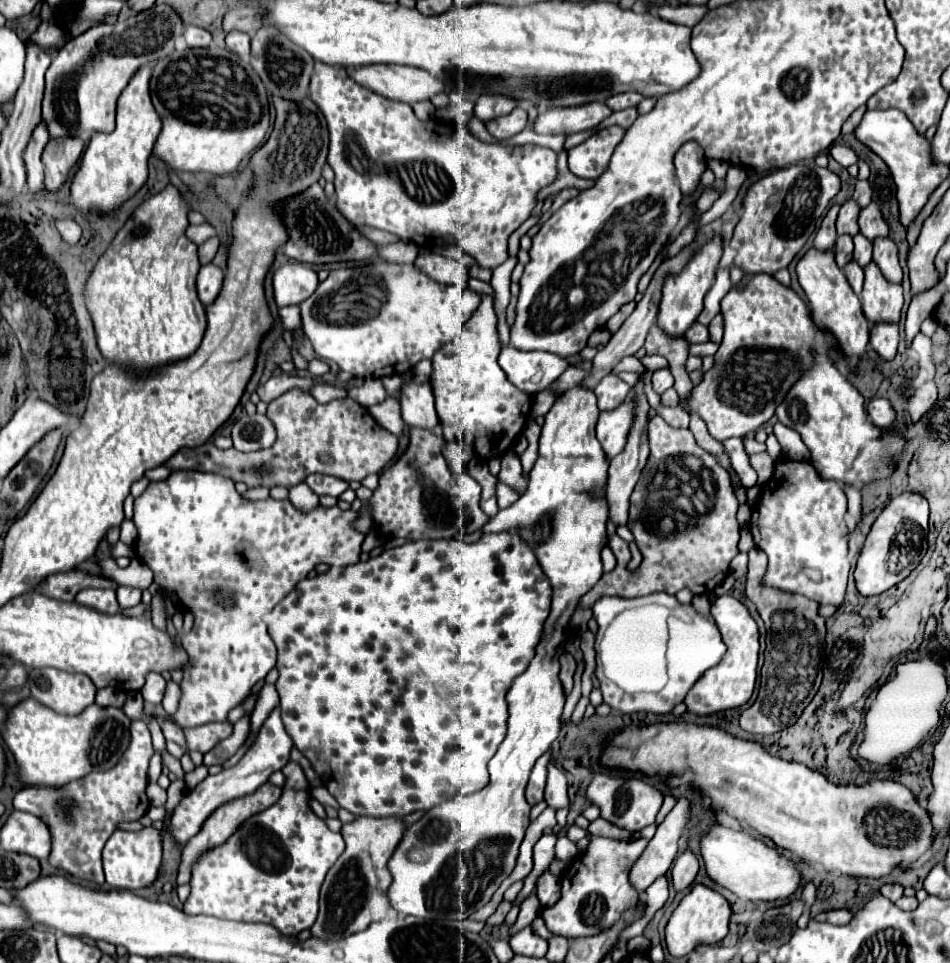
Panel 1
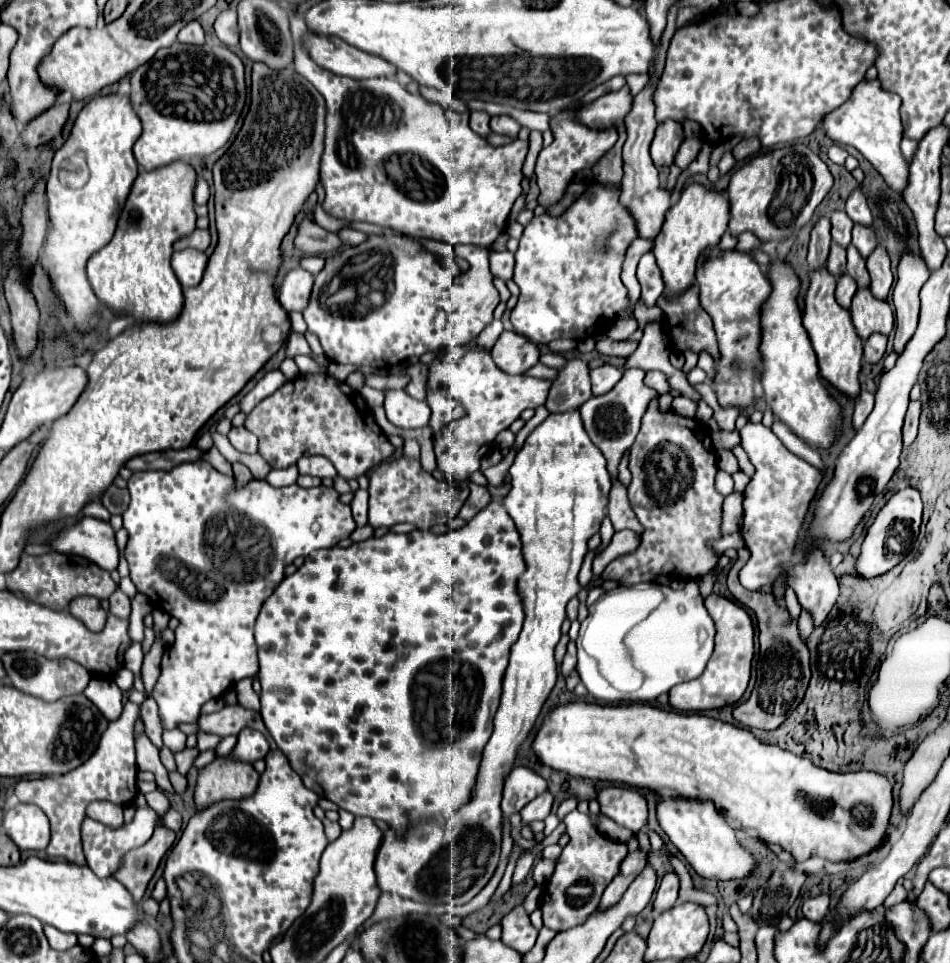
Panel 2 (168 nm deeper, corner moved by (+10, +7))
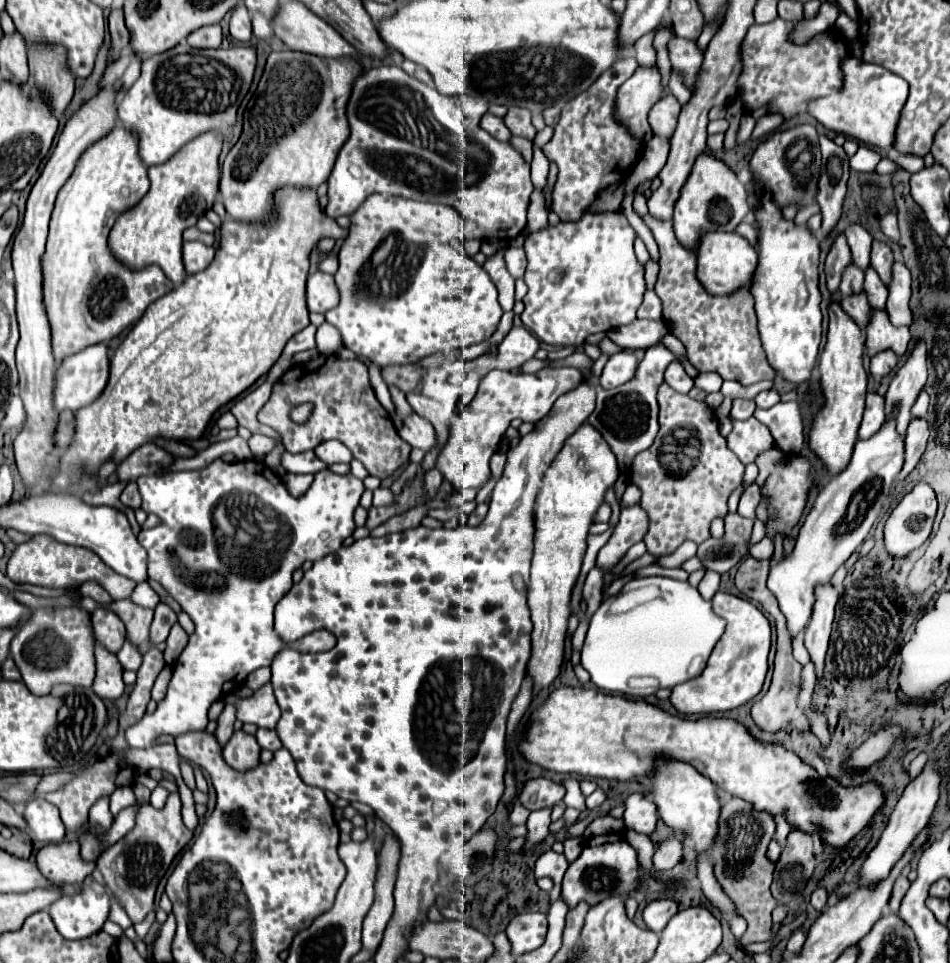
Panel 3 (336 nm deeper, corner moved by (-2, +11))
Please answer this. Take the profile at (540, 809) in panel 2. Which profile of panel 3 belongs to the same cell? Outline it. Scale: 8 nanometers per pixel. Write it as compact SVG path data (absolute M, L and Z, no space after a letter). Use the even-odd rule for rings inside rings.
M535 810L529 814L527 820L527 844L523 846L525 850L529 850L533 844L539 844L545 840L545 836L549 834L549 824L551 824L551 812L547 810Z

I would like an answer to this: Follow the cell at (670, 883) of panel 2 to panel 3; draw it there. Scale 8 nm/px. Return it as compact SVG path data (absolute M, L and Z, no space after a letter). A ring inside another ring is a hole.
M659 898L645 906L643 920L649 930L659 934L677 912L679 912L679 904L675 898Z

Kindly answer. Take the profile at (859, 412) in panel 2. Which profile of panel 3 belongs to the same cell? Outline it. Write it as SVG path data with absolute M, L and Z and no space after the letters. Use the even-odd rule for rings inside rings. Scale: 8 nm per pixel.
M869 392L863 422L859 428L859 438L871 438L873 432L881 428L883 420L885 420L885 396L877 392Z

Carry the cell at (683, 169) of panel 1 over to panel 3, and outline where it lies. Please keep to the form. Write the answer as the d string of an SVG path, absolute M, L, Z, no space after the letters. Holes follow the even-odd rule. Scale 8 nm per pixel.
M663 96L663 100L659 100L649 112L649 124L653 134L665 140L671 140L679 112L681 112L681 106L675 100L675 96Z

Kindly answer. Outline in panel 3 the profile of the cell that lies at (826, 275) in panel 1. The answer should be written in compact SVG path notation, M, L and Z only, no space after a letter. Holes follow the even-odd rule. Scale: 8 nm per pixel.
M839 302L829 304L829 330L827 344L823 348L819 370L821 370L821 390L825 396L823 410L817 412L813 428L809 432L809 446L829 468L829 474L841 472L853 454L853 444L857 442L857 430L865 410L867 394L867 372L863 368L865 338L861 328L847 316Z

